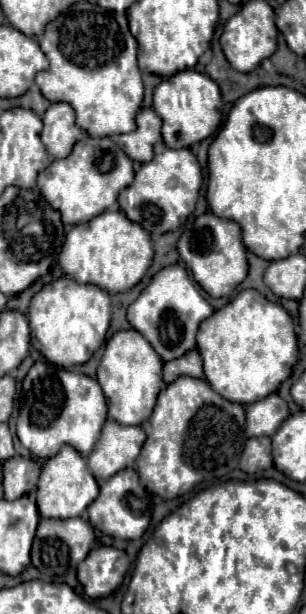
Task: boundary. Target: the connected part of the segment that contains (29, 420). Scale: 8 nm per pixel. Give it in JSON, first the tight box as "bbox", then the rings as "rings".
{"bbox":[16,362,106,458],"rings":[[[34,362],[22,382],[22,390],[26,400],[20,406],[16,434],[32,454],[50,458],[62,444],[72,446],[82,456],[92,452],[100,428],[106,422],[106,400],[98,380],[50,362]]]}

